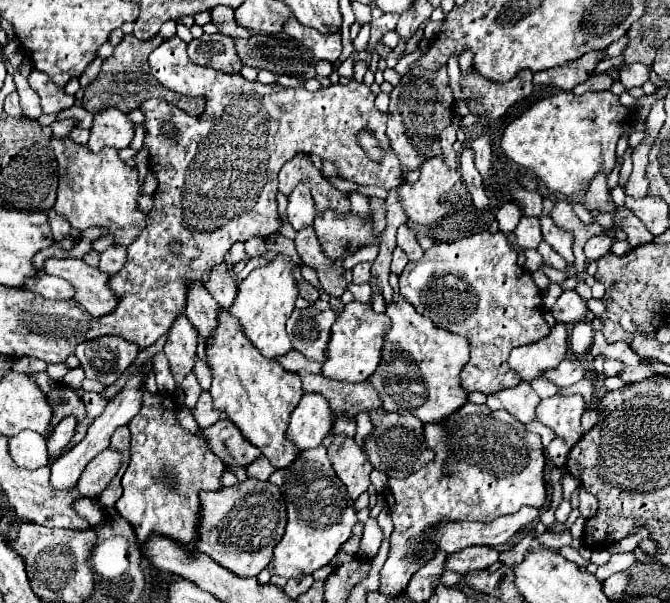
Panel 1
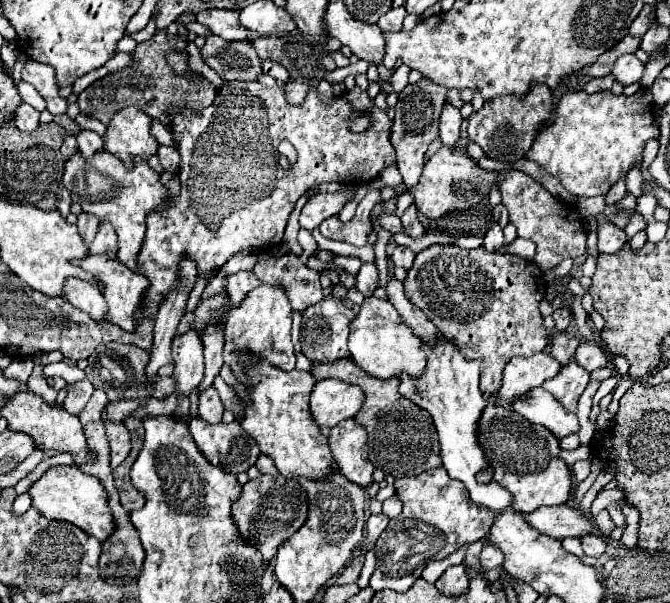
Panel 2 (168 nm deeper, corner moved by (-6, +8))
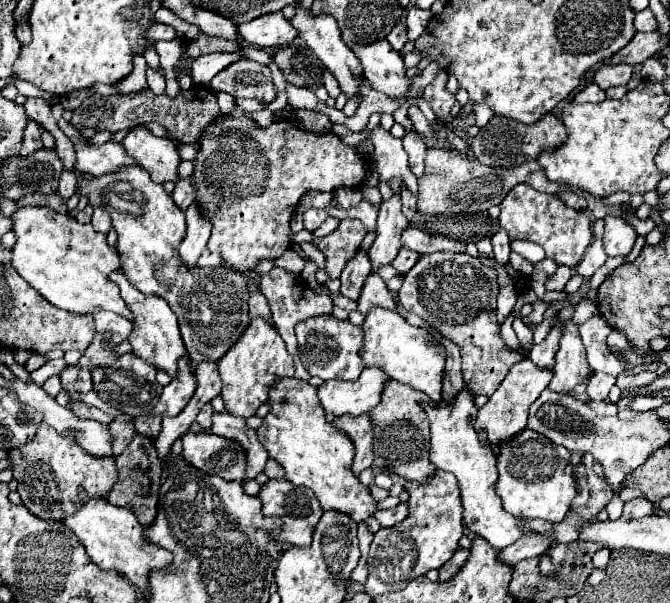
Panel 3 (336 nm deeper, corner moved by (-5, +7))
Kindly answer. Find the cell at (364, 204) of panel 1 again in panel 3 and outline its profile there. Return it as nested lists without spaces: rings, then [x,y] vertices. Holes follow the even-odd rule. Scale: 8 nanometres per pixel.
[[[406,227],[402,231],[402,245],[416,253],[434,253],[434,251],[458,251],[464,253],[464,243],[452,241],[440,235],[424,233],[416,227]]]

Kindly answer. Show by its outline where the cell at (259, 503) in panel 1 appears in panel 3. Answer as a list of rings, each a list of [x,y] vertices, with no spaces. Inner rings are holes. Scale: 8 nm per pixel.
[[[270,479],[262,485],[258,493],[262,501],[262,515],[264,517],[278,517],[282,521],[282,529],[276,537],[278,543],[296,545],[296,547],[308,547],[312,541],[312,531],[322,517],[322,507],[316,501],[316,495],[306,487],[296,487],[286,479]]]

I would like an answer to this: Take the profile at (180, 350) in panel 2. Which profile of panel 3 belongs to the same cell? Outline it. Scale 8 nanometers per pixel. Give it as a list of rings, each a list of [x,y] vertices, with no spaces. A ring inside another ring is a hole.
[[[180,357],[178,359],[178,373],[164,387],[164,391],[160,395],[160,401],[154,407],[152,415],[168,415],[168,417],[174,417],[190,401],[194,389],[196,389],[194,371],[192,371],[188,359],[186,357]]]

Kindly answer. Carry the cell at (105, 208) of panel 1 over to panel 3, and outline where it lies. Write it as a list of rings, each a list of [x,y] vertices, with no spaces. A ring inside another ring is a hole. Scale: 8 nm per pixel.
[[[124,165],[100,177],[84,175],[78,193],[88,197],[88,205],[104,207],[118,233],[118,253],[126,279],[142,293],[158,295],[174,309],[190,361],[218,361],[246,329],[248,289],[242,273],[216,273],[214,269],[184,269],[176,249],[184,239],[184,213],[176,207],[170,193],[154,183],[138,165]],[[156,271],[156,275],[154,275]]]

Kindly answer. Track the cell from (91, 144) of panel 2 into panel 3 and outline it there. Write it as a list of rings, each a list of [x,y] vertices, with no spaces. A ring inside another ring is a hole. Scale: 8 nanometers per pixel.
[[[63,118],[57,122],[57,125],[76,147],[76,169],[80,173],[104,175],[116,171],[122,165],[134,165],[132,157],[124,153],[124,147],[120,143],[108,141],[104,145],[88,145],[84,143],[80,132]]]

